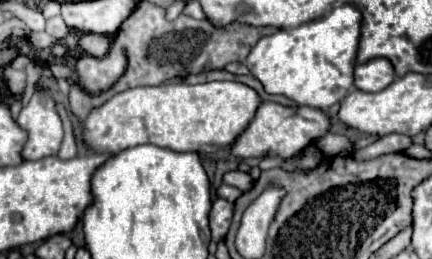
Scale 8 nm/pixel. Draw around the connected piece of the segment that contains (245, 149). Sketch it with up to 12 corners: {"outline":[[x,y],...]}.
{"outline":[[262,102],[236,158],[290,158],[328,132],[322,110]]}

